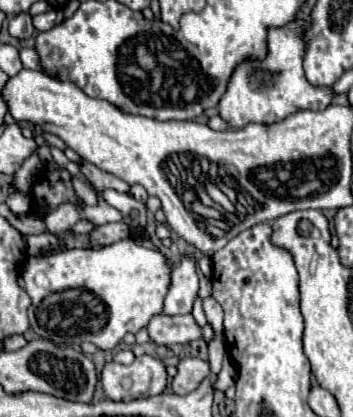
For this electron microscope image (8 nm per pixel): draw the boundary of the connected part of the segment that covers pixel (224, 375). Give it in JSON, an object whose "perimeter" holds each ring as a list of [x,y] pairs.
{"perimeter":[[[226,357],[226,359],[224,359],[224,365],[222,365],[220,375],[216,377],[216,381],[212,381],[212,387],[214,387],[214,389],[218,389],[218,391],[226,391],[226,389],[234,383],[234,375],[236,375],[236,369],[234,369],[234,365],[232,365],[230,357]]]}

